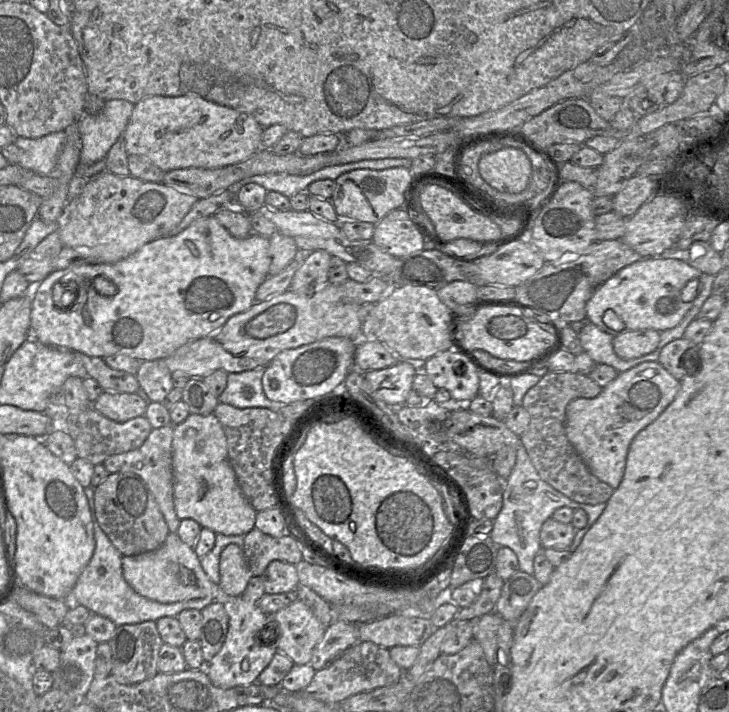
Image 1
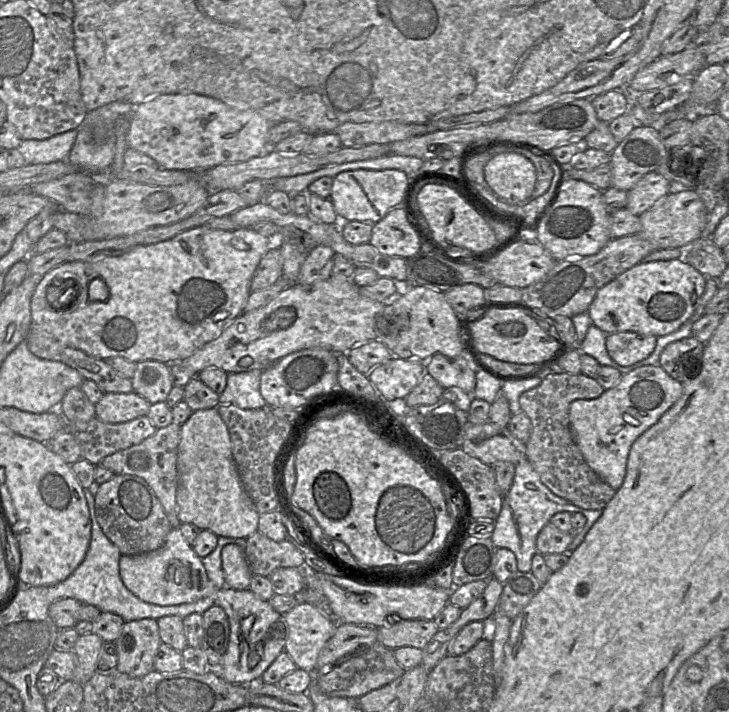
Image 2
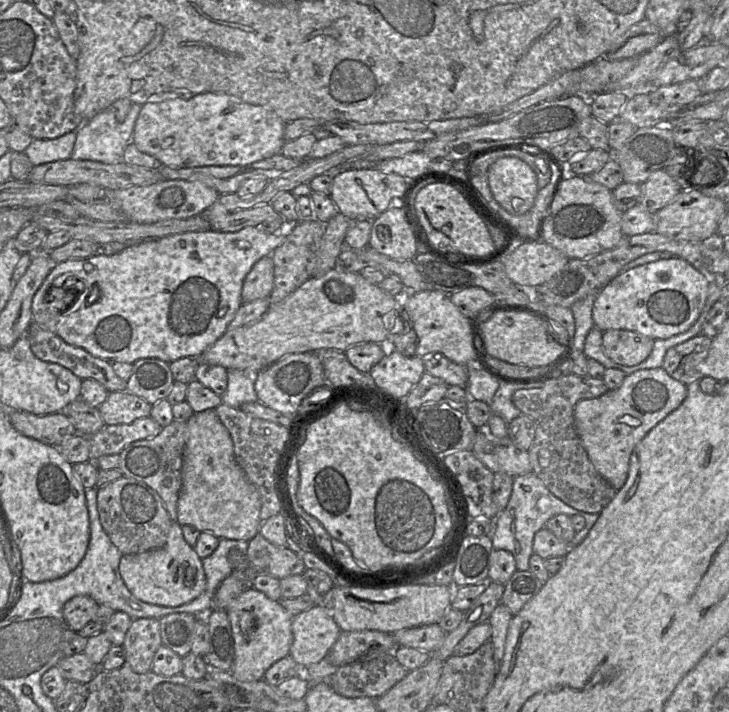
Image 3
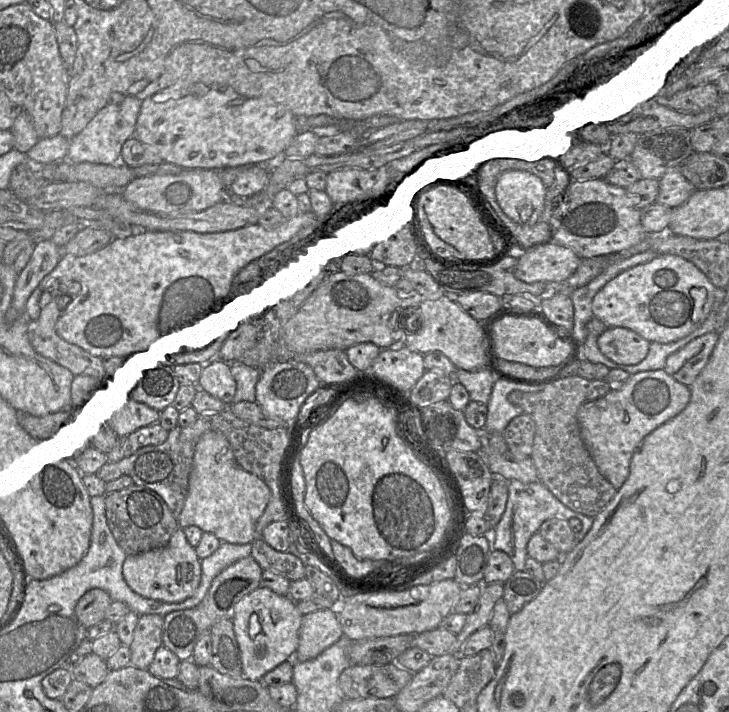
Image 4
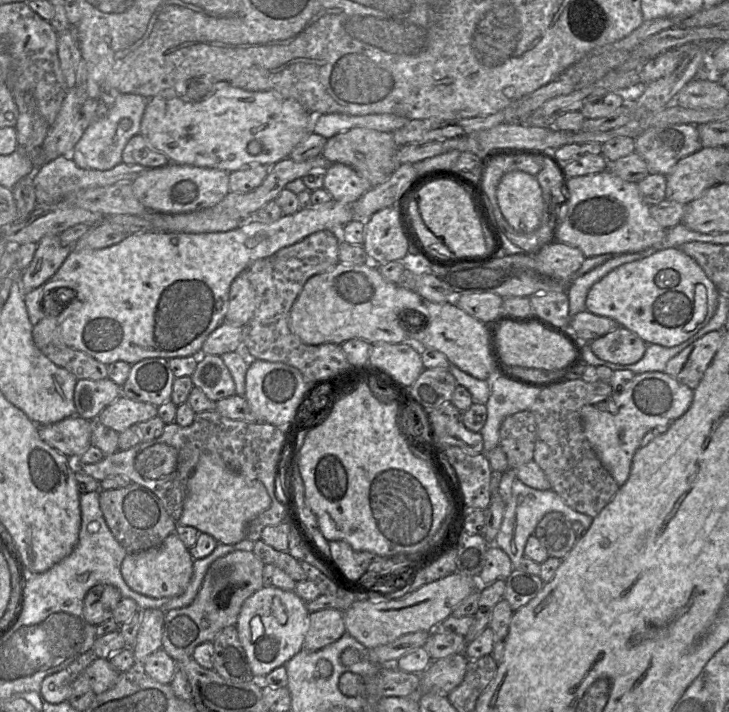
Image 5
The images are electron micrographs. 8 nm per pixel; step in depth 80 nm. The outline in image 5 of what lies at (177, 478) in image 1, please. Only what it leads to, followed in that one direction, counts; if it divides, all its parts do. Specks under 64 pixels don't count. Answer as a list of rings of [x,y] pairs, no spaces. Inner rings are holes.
[[[216,452],[201,454],[187,483],[187,494],[177,525],[192,526],[214,537],[218,543],[234,545],[246,538],[250,521],[271,505],[266,487],[228,468]]]

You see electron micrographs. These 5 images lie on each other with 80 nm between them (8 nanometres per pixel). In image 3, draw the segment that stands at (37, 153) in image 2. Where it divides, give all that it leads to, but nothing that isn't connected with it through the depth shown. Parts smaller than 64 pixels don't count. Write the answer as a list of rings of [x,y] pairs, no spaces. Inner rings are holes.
[[[76,131],[68,132],[54,139],[33,139],[23,152],[33,166],[67,160],[71,157],[76,140]]]

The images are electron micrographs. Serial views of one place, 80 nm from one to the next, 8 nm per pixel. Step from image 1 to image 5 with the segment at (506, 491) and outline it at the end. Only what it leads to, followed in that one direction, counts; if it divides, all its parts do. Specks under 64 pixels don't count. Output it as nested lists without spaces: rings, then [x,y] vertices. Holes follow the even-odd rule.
[[[517,478],[513,481],[511,496],[505,504],[501,525],[493,542],[508,555],[513,569],[519,567],[526,541],[533,534],[537,523],[547,512],[551,511],[561,512],[571,522],[579,521],[585,531],[593,522],[592,517],[579,513],[566,505],[563,499],[552,489],[538,490],[523,484]]]

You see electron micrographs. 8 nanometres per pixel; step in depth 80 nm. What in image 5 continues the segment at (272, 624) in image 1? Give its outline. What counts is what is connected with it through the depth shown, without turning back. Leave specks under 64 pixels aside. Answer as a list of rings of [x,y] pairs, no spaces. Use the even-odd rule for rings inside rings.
[[[325,609],[311,613],[303,650],[319,651],[338,641],[345,633],[344,611]]]

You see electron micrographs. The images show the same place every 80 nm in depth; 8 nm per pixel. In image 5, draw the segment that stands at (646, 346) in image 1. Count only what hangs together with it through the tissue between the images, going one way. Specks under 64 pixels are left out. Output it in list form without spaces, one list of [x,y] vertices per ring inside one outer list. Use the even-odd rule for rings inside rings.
[[[622,326],[588,344],[598,358],[622,365],[638,362],[646,350],[646,342],[638,334]]]

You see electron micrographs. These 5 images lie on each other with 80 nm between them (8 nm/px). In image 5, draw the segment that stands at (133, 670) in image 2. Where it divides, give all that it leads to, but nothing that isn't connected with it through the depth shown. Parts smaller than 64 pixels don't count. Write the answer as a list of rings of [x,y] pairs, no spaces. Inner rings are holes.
[[[159,609],[141,611],[141,625],[136,642],[131,648],[136,662],[144,662],[148,656],[162,648],[165,613]]]

